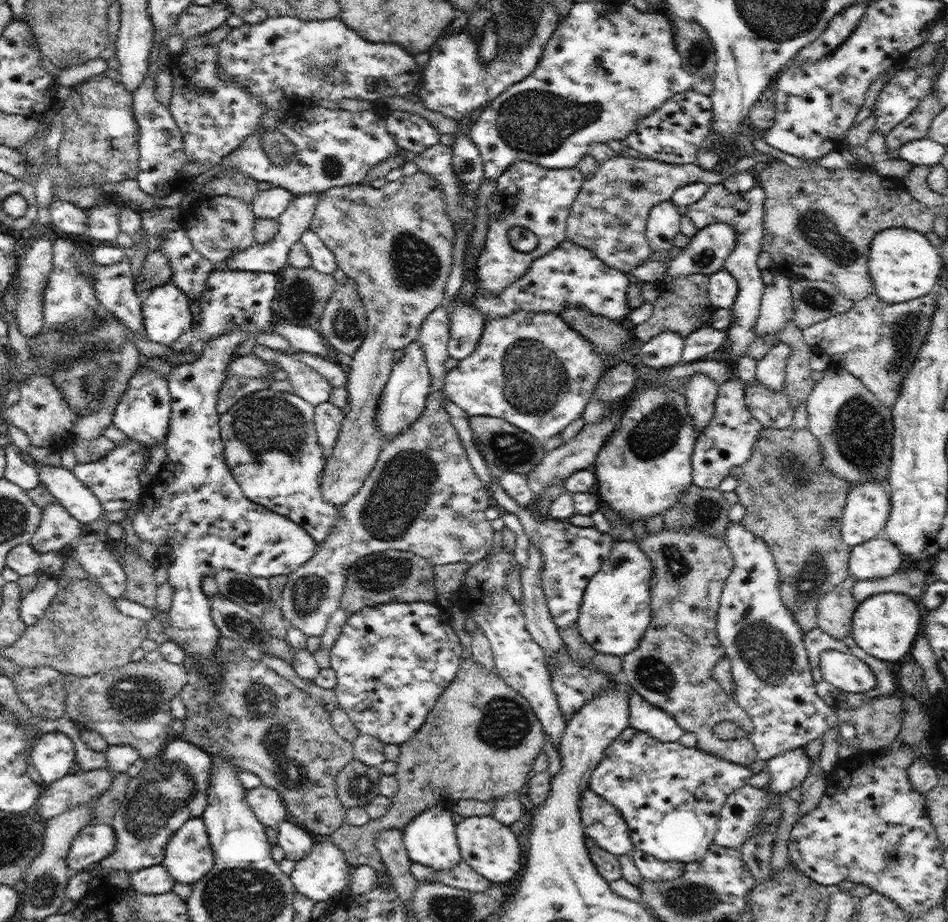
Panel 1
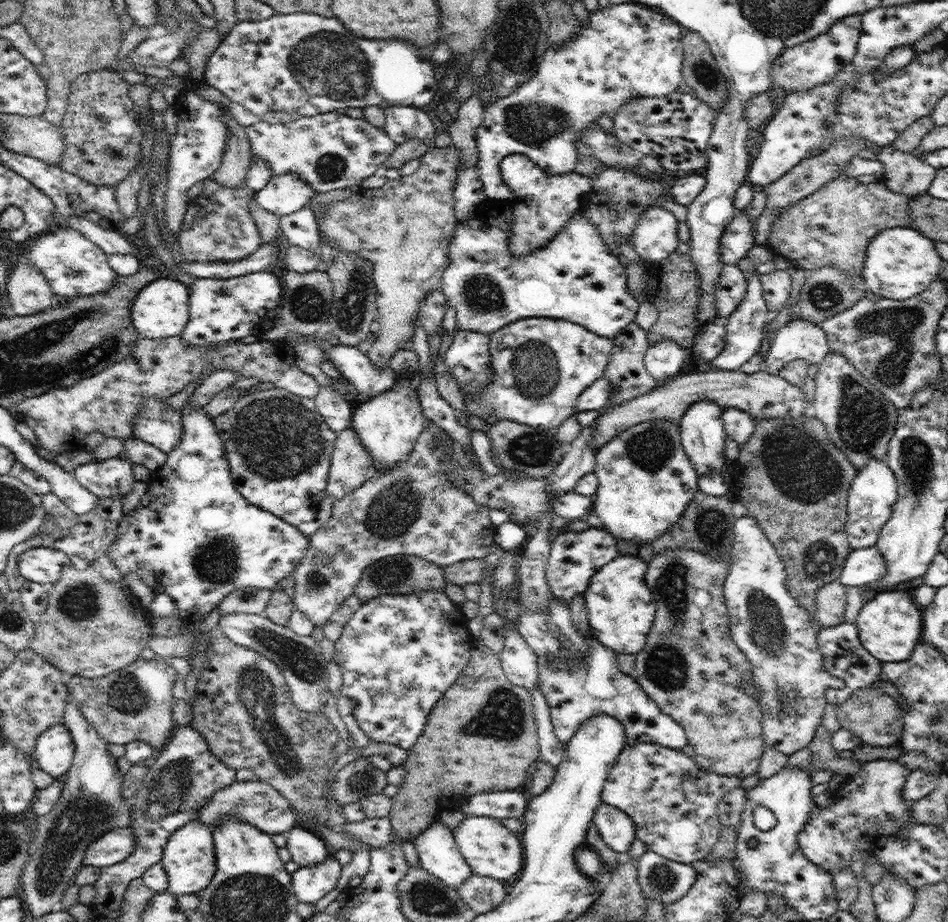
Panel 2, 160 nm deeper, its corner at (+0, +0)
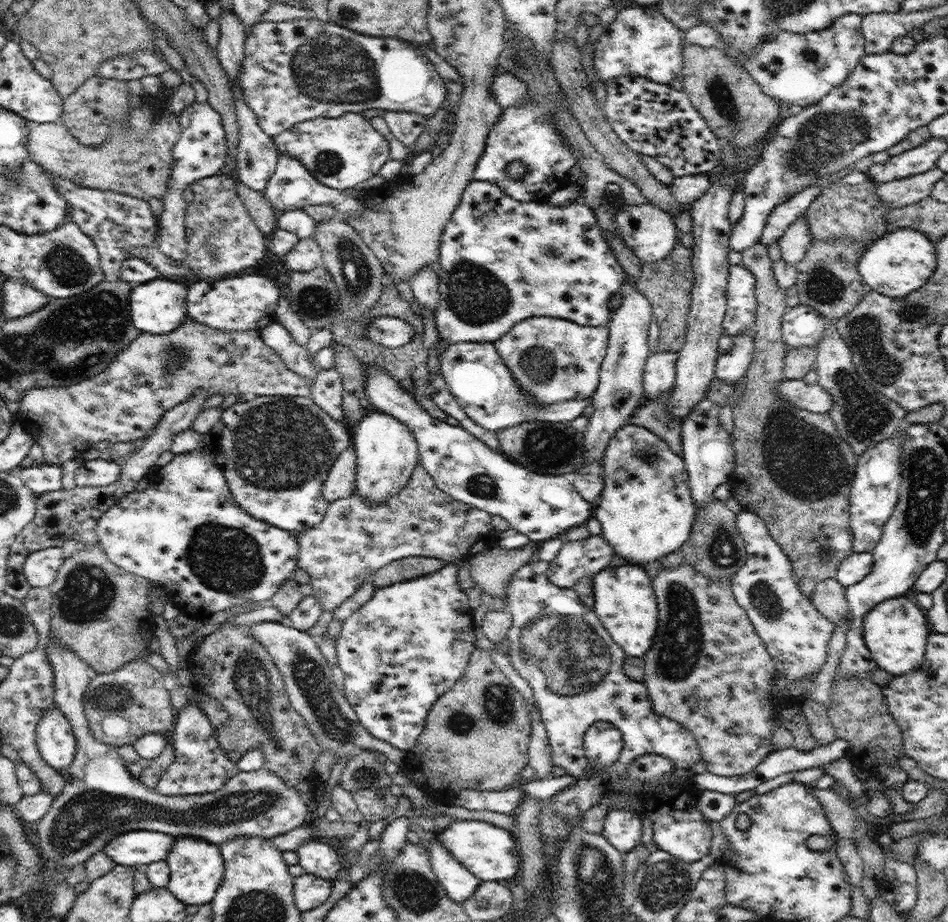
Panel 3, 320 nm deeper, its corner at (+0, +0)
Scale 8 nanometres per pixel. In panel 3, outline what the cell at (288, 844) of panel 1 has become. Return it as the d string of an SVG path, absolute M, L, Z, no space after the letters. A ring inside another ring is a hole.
M316 839L302 843L296 849L298 864L304 872L330 882L345 868L338 853Z

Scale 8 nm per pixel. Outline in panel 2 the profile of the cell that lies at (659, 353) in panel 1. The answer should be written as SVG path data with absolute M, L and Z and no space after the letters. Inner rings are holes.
M665 339L650 346L643 364L648 375L661 383L681 374L688 359L688 350L681 348L672 340Z

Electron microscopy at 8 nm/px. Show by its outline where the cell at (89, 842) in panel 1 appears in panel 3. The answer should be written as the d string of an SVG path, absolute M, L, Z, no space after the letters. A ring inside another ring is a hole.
M147 829L126 832L116 836L102 852L106 852L118 866L148 866L166 860L175 837Z

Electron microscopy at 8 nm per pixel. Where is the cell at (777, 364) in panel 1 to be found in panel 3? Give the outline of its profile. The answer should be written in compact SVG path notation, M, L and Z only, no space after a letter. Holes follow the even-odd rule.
M797 305L788 309L781 324L782 340L790 350L817 349L824 337L827 320L811 306Z

